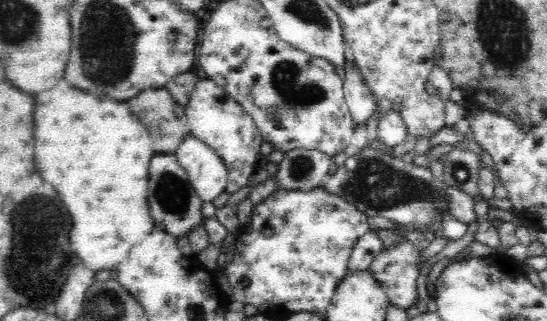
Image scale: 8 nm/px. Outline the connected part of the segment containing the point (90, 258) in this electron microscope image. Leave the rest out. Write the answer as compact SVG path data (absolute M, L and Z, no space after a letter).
M62 78L54 88L34 96L34 156L42 178L60 192L74 220L70 244L75 259L91 270L112 270L129 259L130 248L146 240L155 224L147 203L149 162L155 155L150 136L128 108L127 101L100 99L90 92L74 92Z

